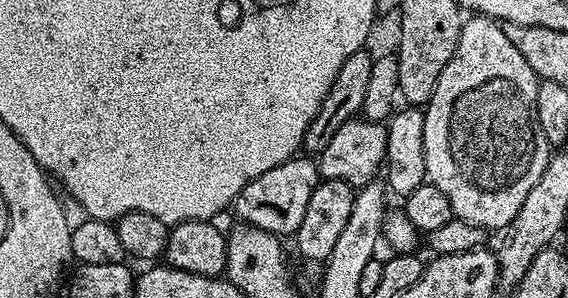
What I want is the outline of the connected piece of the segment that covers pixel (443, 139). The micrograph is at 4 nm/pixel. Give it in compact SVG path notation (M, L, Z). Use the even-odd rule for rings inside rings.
M484 16L470 18L473 19L470 22L468 19L462 25L459 44L455 48L454 55L451 56L451 60L447 61L447 66L443 68L442 75L439 76L438 83L435 84L434 94L431 96L428 105L424 107L423 156L425 157L425 177L431 185L439 188L439 192L443 192L443 196L447 196L447 201L453 209L453 217L472 226L479 226L486 232L492 232L492 230L501 232L511 224L511 220L515 220L515 212L519 212L523 200L527 200L527 192L531 192L535 180L539 180L539 176L543 176L543 168L547 168L549 163L551 147L539 128L537 105L535 104L539 79L536 72L531 68L531 64L527 64L527 60L523 60L519 48L515 48L515 44L511 44L511 40L507 40L507 36L501 31L500 25L494 19Z

